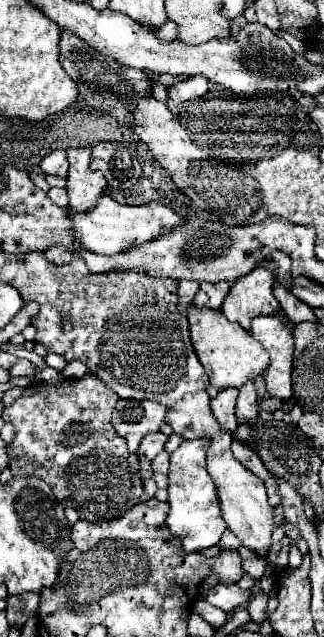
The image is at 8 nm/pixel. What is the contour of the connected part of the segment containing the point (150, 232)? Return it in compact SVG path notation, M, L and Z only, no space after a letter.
M103 195L97 203L95 209L87 213L73 213L73 225L75 225L75 239L83 243L89 251L99 253L99 255L115 255L115 253L125 253L141 243L153 241L161 237L167 231L173 231L183 223L183 217L177 215L173 209L161 205L161 203L145 203L139 207L133 205L121 205L109 195Z

